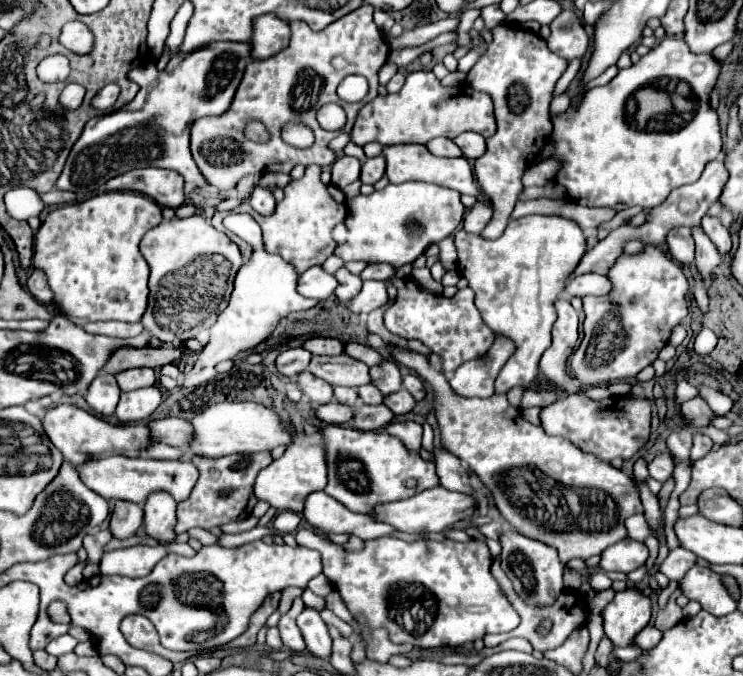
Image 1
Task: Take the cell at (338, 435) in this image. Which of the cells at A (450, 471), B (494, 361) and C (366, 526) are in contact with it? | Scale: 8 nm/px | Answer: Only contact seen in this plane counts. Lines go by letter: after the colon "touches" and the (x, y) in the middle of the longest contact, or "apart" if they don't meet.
A: touches (436, 472)
B: apart
C: touches (348, 507)

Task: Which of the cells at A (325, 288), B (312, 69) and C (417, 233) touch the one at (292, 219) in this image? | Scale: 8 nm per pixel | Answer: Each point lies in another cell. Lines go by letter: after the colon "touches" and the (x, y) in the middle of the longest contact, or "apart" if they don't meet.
A: touches (310, 266)
B: touches (315, 164)
C: touches (348, 210)

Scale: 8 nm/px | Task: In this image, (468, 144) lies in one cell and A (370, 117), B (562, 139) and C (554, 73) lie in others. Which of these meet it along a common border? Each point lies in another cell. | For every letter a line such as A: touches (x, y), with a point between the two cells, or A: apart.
A: touches (473, 132)
B: apart
C: touches (484, 152)

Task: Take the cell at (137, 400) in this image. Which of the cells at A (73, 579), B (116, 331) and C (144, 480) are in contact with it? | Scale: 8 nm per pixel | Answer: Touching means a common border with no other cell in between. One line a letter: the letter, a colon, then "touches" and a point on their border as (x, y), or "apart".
A: apart
B: apart
C: apart

